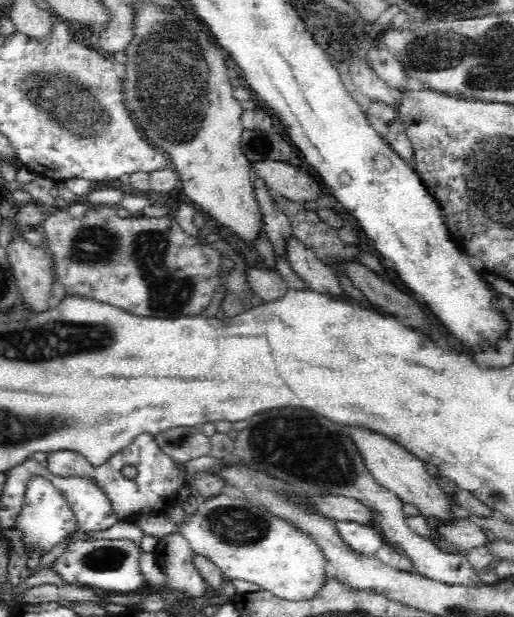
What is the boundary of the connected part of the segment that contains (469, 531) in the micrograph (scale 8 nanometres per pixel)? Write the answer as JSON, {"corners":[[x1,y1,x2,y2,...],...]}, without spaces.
{"corners":[[465,518,454,519,451,523,437,523,430,529,435,529,445,543,453,543,463,550,485,546,488,540,481,527]]}

